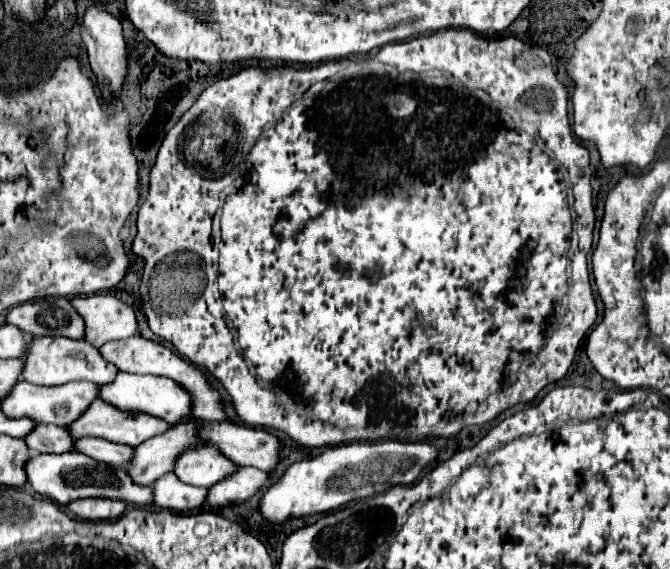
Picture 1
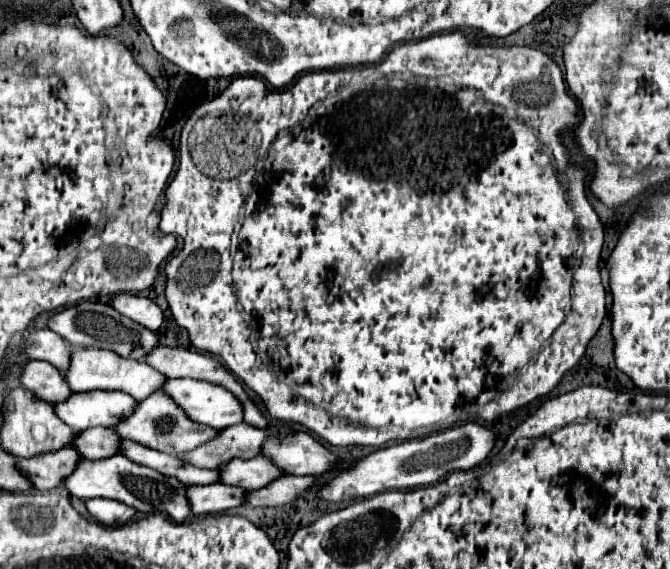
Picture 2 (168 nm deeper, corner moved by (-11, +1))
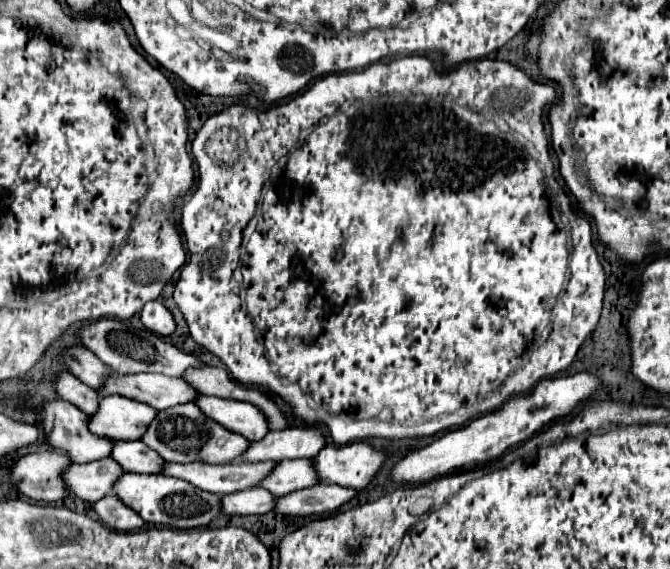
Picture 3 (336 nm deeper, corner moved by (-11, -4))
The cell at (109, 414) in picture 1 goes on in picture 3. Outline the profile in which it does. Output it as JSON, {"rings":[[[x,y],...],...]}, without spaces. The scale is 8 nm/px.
{"rings":[[[182,404],[168,410],[158,412],[146,434],[142,436],[142,442],[154,448],[166,462],[204,462],[204,464],[228,464],[246,452],[250,448],[250,442],[236,434],[226,430],[222,424],[210,420],[196,404]]]}

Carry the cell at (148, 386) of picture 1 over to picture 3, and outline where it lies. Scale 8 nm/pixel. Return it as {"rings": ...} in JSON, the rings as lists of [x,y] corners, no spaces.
{"rings":[[[200,396],[196,404],[202,408],[206,416],[230,428],[232,432],[246,436],[246,440],[250,442],[258,442],[262,440],[262,436],[266,436],[266,432],[270,432],[266,424],[266,416],[262,416],[262,412],[250,402],[224,400],[216,396]]]}

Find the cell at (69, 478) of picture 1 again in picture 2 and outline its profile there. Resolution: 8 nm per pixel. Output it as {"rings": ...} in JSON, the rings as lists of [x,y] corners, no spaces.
{"rings":[[[112,455],[98,461],[86,461],[86,459],[78,461],[76,469],[66,477],[66,481],[62,481],[62,487],[70,495],[82,501],[92,497],[108,497],[108,499],[122,501],[142,513],[152,513],[152,511],[168,513],[176,521],[184,521],[190,515],[190,507],[184,495],[184,485],[178,479],[164,477],[158,471],[138,465],[122,455]]]}

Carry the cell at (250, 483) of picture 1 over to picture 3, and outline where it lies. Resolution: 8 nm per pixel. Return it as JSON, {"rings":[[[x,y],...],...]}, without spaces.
{"rings":[[[316,484],[312,488],[304,488],[302,492],[292,492],[276,500],[276,512],[288,516],[312,516],[334,512],[346,502],[350,502],[358,490],[344,488],[338,484]]]}

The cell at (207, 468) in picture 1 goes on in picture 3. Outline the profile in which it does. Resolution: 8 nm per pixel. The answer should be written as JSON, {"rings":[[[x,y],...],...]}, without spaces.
{"rings":[[[282,460],[268,478],[262,480],[262,488],[270,490],[276,496],[286,496],[296,490],[310,488],[320,484],[322,478],[314,468],[314,460]]]}

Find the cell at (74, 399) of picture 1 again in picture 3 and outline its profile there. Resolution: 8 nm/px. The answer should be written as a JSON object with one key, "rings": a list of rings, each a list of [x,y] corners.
{"rings":[[[110,394],[100,400],[100,410],[90,418],[90,430],[112,440],[138,440],[144,436],[150,420],[154,420],[154,414],[158,410],[144,402]]]}

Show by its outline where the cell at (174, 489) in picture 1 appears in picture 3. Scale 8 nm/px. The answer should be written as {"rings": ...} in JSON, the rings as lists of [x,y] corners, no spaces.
{"rings":[[[250,488],[222,496],[224,514],[240,514],[240,516],[268,514],[274,510],[274,504],[276,504],[276,496],[272,492],[266,492],[264,488]]]}

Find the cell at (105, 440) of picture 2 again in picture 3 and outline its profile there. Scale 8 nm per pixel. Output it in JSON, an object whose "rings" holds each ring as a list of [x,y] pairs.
{"rings":[[[142,440],[116,442],[112,458],[126,472],[136,472],[136,474],[162,474],[162,468],[166,466],[166,462],[162,462],[162,456],[158,456],[158,452],[142,444]]]}

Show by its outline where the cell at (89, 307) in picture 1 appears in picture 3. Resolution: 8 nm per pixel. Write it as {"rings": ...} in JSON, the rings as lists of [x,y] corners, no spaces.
{"rings":[[[158,300],[148,302],[148,304],[142,308],[140,320],[142,320],[142,324],[144,324],[150,332],[154,332],[154,334],[158,334],[158,336],[170,336],[170,334],[176,330],[176,322],[174,322],[172,312],[170,312],[162,302],[158,302]]]}

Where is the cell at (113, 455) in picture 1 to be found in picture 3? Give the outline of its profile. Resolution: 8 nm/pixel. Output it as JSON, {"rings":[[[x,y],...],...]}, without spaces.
{"rings":[[[230,462],[222,466],[210,464],[166,464],[164,474],[188,480],[200,490],[208,490],[218,496],[240,492],[258,486],[278,462]]]}

